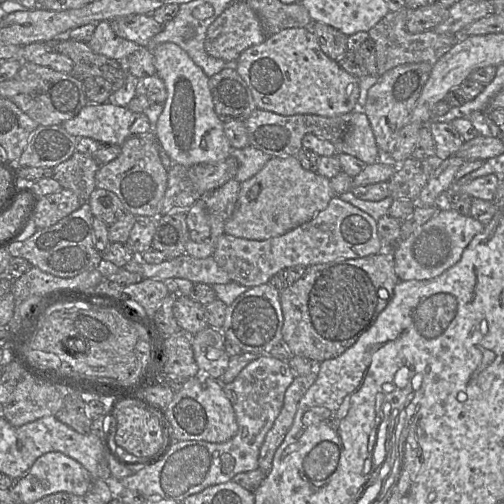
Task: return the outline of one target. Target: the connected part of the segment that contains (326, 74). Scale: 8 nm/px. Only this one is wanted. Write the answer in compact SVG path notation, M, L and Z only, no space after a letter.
M311 28L284 29L267 37L262 43L244 50L234 63L234 68L248 86L257 109L283 116L313 114L323 117L340 116L357 109L359 79L324 54Z

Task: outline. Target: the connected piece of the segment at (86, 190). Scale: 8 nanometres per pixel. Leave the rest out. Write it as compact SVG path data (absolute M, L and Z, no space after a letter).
M79 152L54 167L53 178L63 189L73 191L81 201L87 203L96 189L95 175L100 165L92 155Z

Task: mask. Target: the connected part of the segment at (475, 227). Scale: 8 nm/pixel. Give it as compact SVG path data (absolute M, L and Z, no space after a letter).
M440 204L440 210L408 237L388 247L394 260L394 270L399 281L430 280L454 266L471 240L485 228L478 220L463 216Z

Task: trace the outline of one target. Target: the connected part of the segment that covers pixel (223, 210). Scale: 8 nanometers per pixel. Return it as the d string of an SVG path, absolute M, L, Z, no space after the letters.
M232 179L210 194L204 196L207 212L209 214L209 225L211 234L209 240L216 248L217 239L224 234L224 227L232 215L240 192L241 183Z

